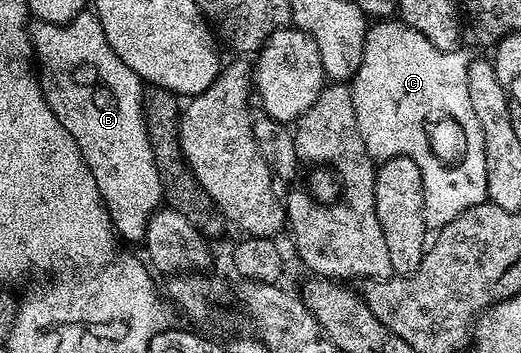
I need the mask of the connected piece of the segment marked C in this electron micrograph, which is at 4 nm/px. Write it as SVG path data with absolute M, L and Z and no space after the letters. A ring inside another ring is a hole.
M375 21L367 28L361 65L349 83L357 129L372 160L404 155L417 163L424 183L424 217L431 229L449 225L449 221L461 217L465 209L488 202L485 137L481 133L481 121L477 121L477 113L473 113L473 101L469 101L469 55L464 51L437 49L428 37L405 22ZM435 107L451 111L451 115L467 127L467 159L463 159L459 171L443 171L443 167L431 159L427 143L423 143L419 119L423 119L423 111L435 111Z

